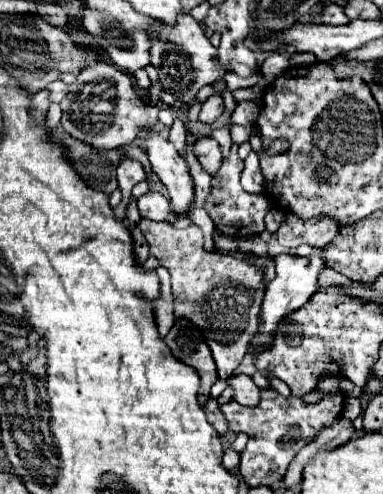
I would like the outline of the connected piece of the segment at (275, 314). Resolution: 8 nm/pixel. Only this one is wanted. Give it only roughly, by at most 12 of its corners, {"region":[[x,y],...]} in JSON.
{"region":[[276,256],[258,332],[248,354],[268,350],[280,320],[302,308],[326,268],[312,258]]}

